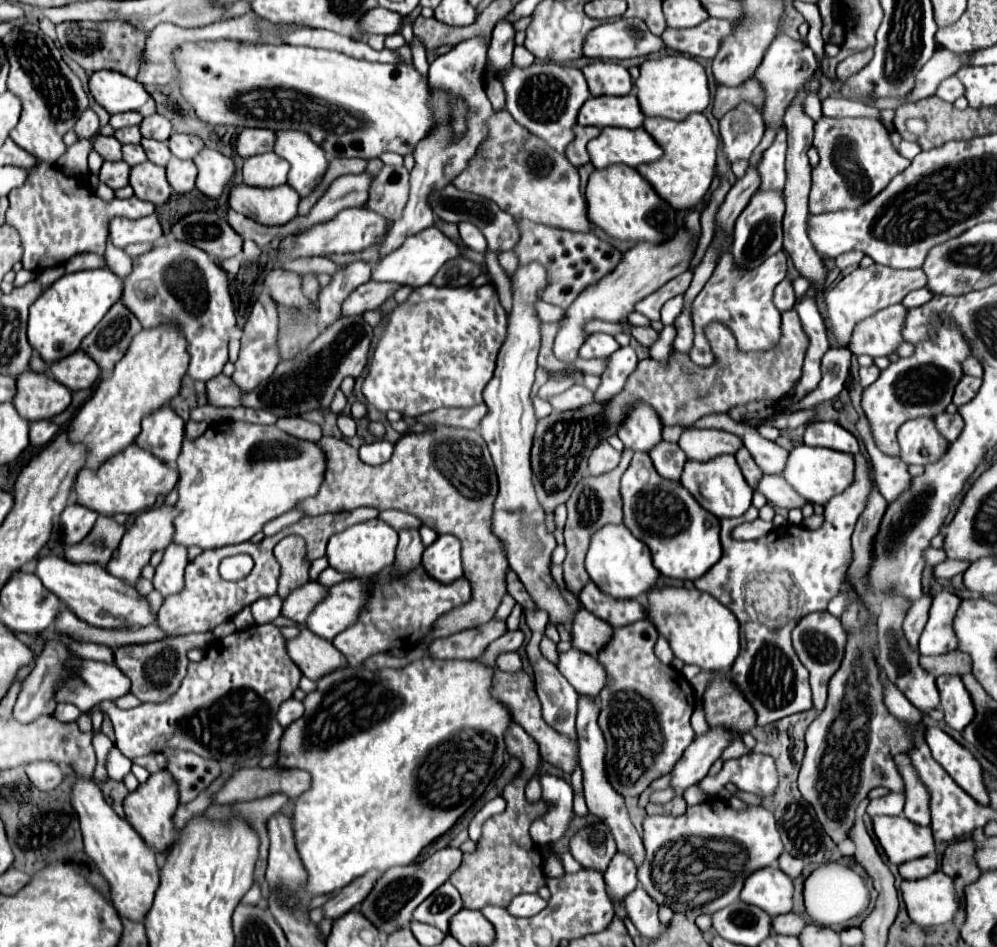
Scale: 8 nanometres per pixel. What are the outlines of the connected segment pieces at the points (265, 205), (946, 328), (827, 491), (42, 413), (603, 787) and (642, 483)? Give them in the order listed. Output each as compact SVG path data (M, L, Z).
M233 184L229 192L229 206L235 212L253 218L265 226L283 226L297 216L299 194L291 186L253 188L247 184Z
M943 322L937 334L939 336L917 344L913 356L899 358L897 362L889 364L889 368L883 370L881 376L863 392L861 406L869 418L873 440L877 440L877 448L883 454L899 456L895 434L903 422L919 416L937 416L951 404L953 388L963 376L961 362L969 356L969 344L957 330L951 328L949 322Z
M805 444L791 450L787 466L783 470L783 478L809 502L813 504L825 504L835 494L841 494L847 486L853 482L855 472L855 458L853 454L829 450L829 448L809 448Z
M27 370L17 378L17 394L13 404L29 422L51 420L71 404L71 392L47 374Z
M581 696L579 698L579 712L577 712L577 736L579 736L579 762L581 762L581 770L583 770L585 802L587 802L589 812L609 826L619 852L625 852L627 856L631 856L633 862L639 866L645 858L643 842L641 842L639 832L635 830L635 826L631 824L629 812L625 808L625 798L621 794L617 794L613 790L613 786L609 786L609 782L607 782L607 774L605 774L605 738L603 738L603 732L597 724L597 716L599 716L599 706L595 704L595 700L591 696Z
M635 454L621 478L623 524L651 550L653 566L663 576L677 580L701 578L719 558L719 518L697 506L697 500L679 482L663 480L649 454Z

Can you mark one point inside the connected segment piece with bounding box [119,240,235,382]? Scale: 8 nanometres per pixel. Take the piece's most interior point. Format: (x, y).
(177, 282)

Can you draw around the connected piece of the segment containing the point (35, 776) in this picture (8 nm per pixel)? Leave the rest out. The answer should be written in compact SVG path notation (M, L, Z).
M33 762L25 766L25 772L39 790L55 790L63 782L63 772L53 762Z

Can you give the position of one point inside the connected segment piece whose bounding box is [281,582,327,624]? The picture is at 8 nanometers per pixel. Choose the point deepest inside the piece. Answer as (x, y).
(300, 603)

